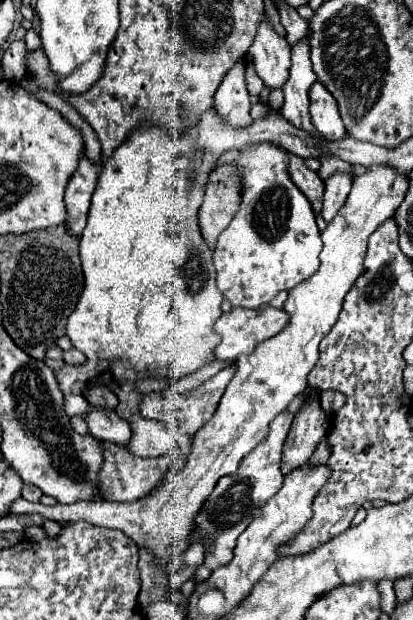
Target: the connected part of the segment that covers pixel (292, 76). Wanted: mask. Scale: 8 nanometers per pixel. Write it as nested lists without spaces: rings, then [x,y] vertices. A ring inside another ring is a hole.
[[[307,33],[291,49],[293,63],[289,69],[289,79],[281,87],[285,93],[285,103],[281,107],[281,115],[295,127],[305,129],[313,137],[321,139],[321,135],[313,129],[313,123],[309,121],[309,87],[317,81],[317,77],[311,69],[311,61],[309,61],[309,55],[311,55],[309,39],[311,39],[311,33]]]

